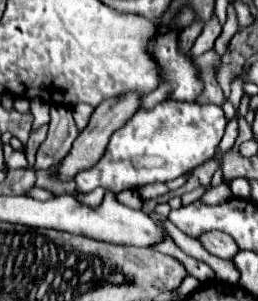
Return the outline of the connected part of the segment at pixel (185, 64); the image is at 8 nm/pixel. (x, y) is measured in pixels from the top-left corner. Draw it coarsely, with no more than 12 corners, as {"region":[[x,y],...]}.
{"region":[[178,33],[156,35],[152,55],[164,83],[140,109],[169,97],[198,101],[202,71],[178,49]]}

